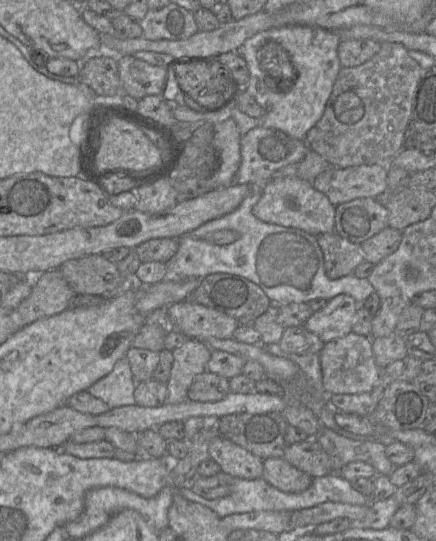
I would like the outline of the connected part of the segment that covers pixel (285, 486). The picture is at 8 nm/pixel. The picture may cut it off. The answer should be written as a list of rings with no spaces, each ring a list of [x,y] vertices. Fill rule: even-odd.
[[[271,457],[263,461],[262,478],[283,492],[302,492],[308,489],[313,478],[294,467],[284,457]]]

